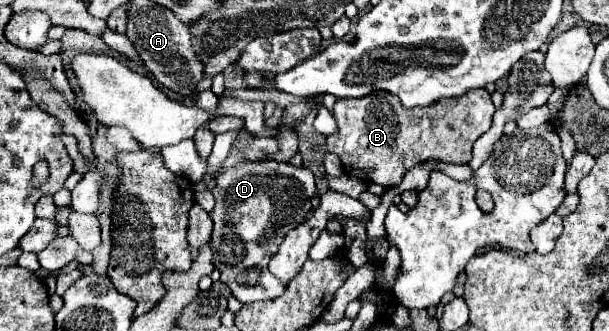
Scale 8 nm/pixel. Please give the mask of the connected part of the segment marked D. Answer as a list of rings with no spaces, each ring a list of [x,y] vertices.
[[[247,160],[225,168],[225,172],[217,176],[217,186],[211,192],[215,196],[215,208],[209,212],[215,224],[211,248],[213,266],[221,272],[221,282],[225,282],[243,304],[281,296],[285,284],[269,272],[267,264],[279,250],[287,232],[313,210],[311,198],[317,194],[313,172],[305,166],[295,168],[287,162]]]

